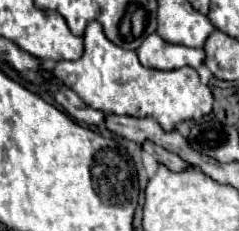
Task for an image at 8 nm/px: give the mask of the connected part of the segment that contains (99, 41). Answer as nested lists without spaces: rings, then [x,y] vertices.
[[[91,21],[85,27],[83,39],[83,57],[75,61],[57,61],[53,75],[61,79],[69,89],[73,89],[89,107],[117,115],[151,115],[165,131],[175,129],[179,121],[199,119],[211,111],[211,89],[199,81],[199,75],[193,67],[181,67],[171,71],[143,67],[137,59],[137,53],[111,43],[97,21]]]

